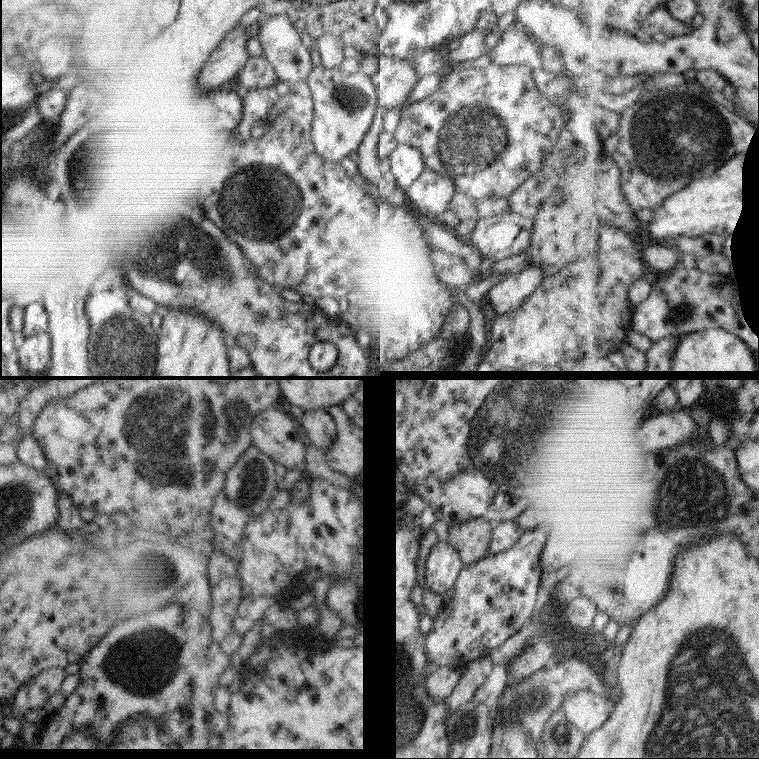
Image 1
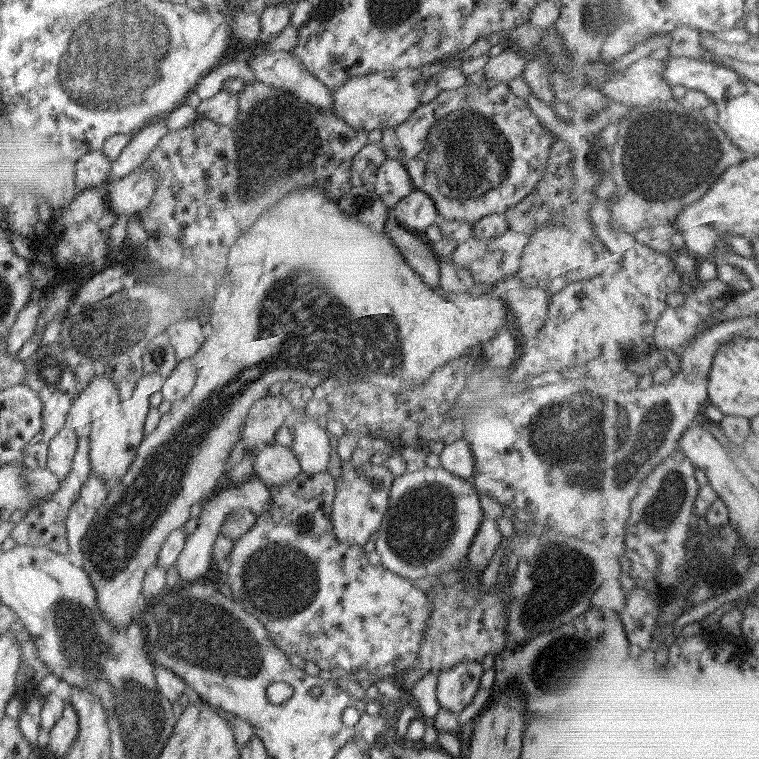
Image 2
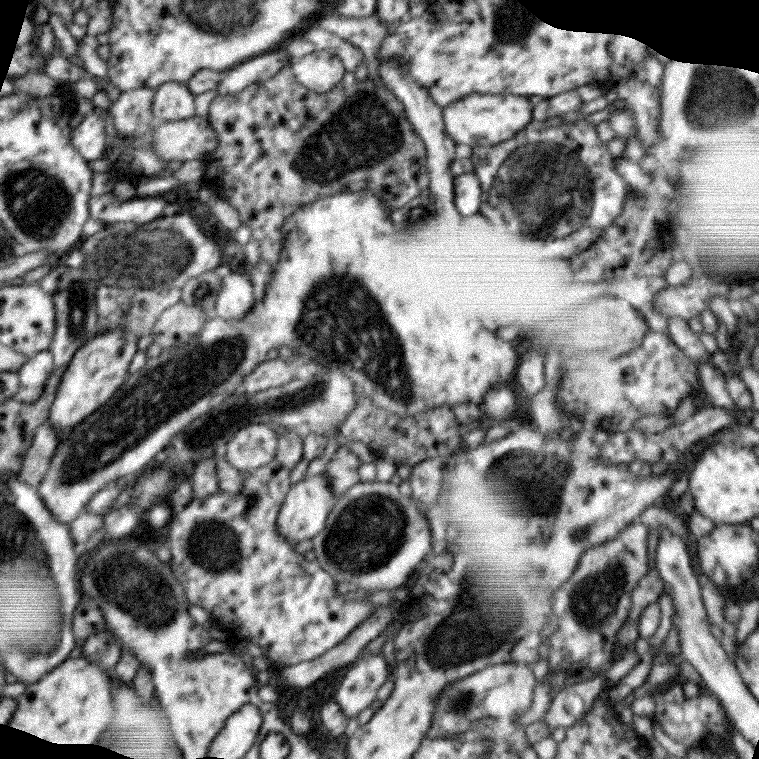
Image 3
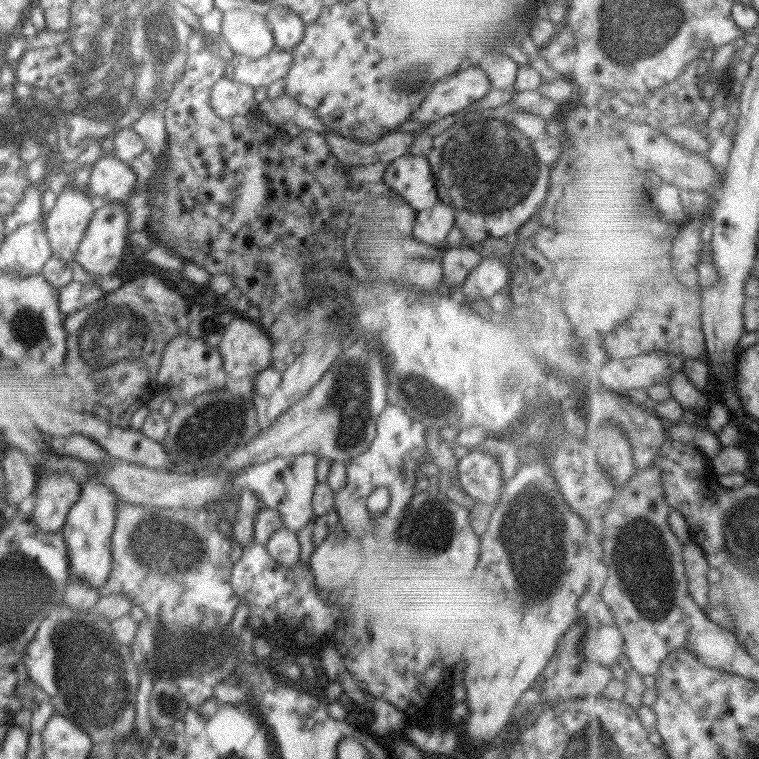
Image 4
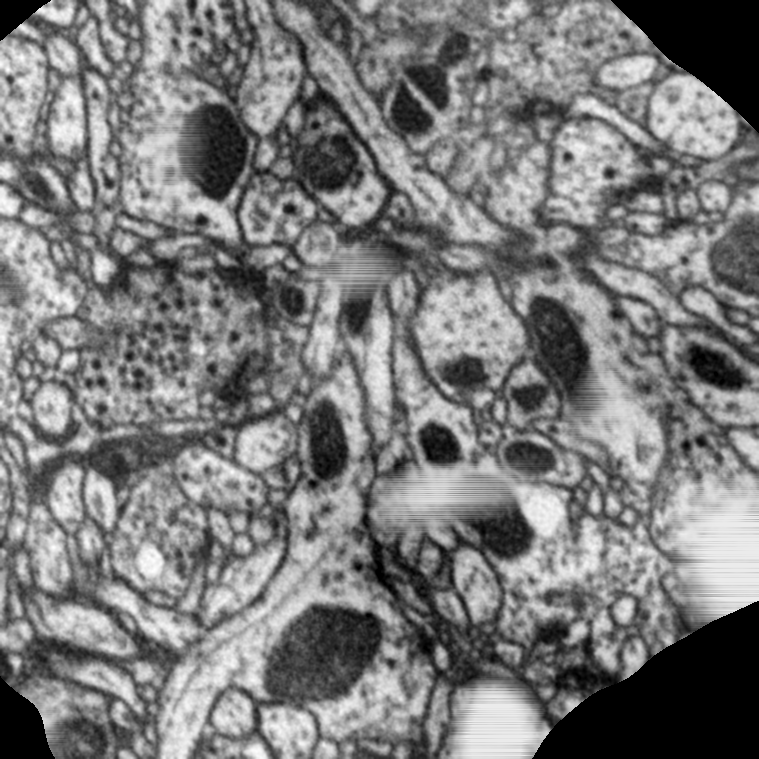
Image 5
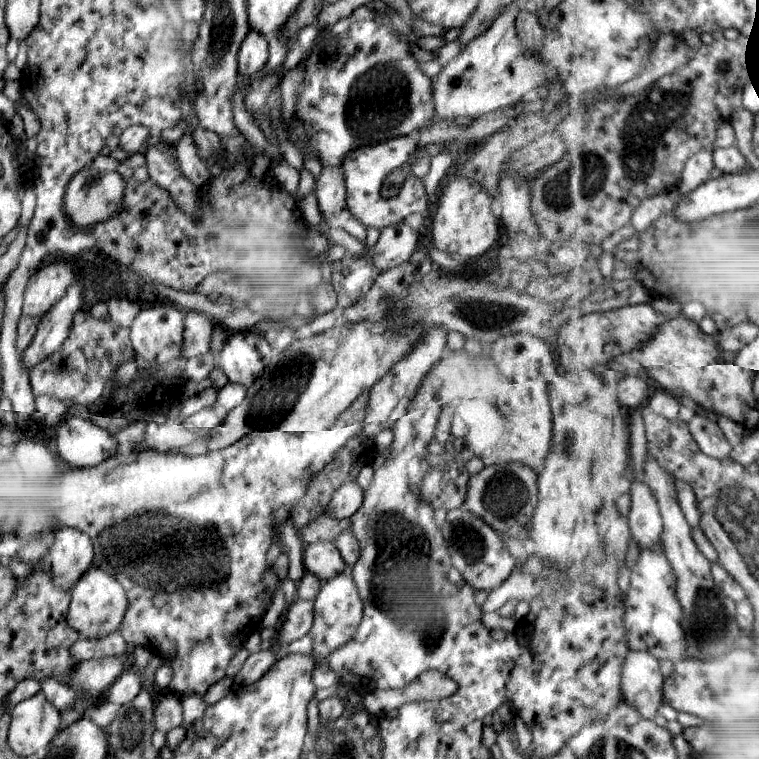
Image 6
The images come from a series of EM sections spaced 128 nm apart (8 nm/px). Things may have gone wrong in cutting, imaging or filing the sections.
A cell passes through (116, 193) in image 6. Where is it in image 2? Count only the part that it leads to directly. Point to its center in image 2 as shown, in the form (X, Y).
(93, 170)

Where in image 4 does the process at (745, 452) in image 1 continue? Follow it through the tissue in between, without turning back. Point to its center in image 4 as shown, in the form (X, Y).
(467, 86)

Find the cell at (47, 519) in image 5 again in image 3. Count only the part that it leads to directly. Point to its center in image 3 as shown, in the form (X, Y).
(89, 139)

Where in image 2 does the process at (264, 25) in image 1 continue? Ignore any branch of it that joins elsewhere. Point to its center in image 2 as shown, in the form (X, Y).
(311, 447)

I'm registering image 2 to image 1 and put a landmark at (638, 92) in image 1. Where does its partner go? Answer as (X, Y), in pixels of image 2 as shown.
(625, 106)

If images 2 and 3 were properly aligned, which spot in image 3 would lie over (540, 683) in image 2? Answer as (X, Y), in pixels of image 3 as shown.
(436, 716)

